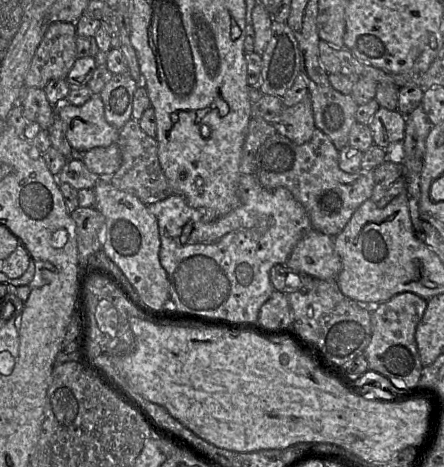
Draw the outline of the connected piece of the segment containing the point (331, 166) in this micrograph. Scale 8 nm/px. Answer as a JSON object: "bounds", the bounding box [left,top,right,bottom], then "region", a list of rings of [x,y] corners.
{"bounds":[255,128,374,238],"region":[[[315,128],[311,139],[304,144],[296,144],[278,132],[270,137],[257,152],[255,172],[260,184],[267,189],[286,188],[306,210],[313,228],[335,238],[350,221],[358,207],[371,199],[374,189],[374,171],[361,169],[358,173],[347,173],[339,166],[339,150],[330,138]]]}

